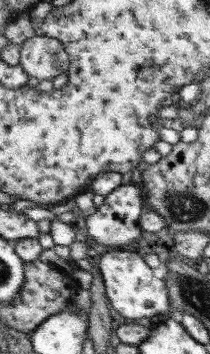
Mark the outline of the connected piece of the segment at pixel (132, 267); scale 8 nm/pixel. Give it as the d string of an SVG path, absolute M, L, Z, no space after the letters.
M123 249L108 250L101 256L98 266L106 299L123 318L132 321L140 318L154 318L171 309L171 298L165 279L156 278L154 270L137 252Z

